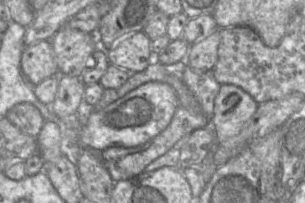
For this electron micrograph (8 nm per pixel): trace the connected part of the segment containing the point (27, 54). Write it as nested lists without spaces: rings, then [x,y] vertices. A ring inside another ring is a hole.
[[[50,40],[38,41],[24,47],[21,55],[21,72],[32,86],[46,78],[59,75]]]

